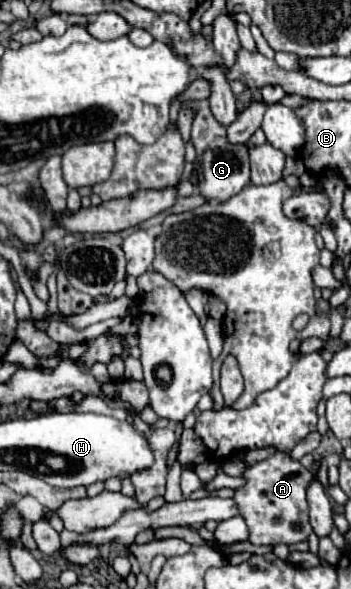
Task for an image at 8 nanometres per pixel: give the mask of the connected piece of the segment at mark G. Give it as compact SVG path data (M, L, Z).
M199 100L199 102L187 102L183 106L195 108L197 116L193 120L191 128L191 140L197 148L197 160L201 160L201 178L199 178L199 192L201 196L215 200L215 202L225 202L231 196L239 194L241 188L249 184L249 154L247 146L235 146L225 140L225 126L221 126L211 110L209 110L209 100Z

